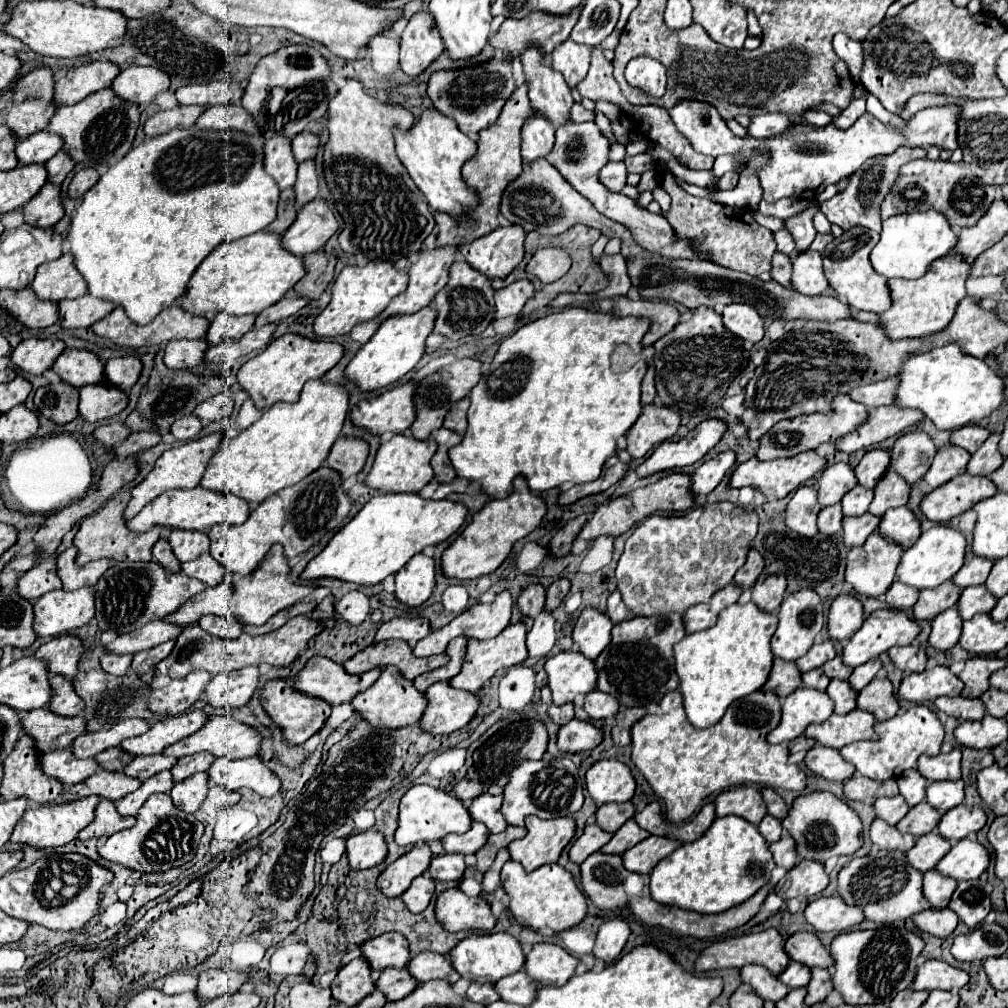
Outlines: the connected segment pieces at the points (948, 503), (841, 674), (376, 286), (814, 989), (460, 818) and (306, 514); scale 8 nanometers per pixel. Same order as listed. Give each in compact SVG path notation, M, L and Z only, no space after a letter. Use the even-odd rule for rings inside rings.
M961 474L925 494L919 508L931 522L945 524L973 508L973 504L979 500L991 498L993 494L997 494L997 488L989 478Z
M835 656L833 660L829 660L829 662L825 662L825 664L823 664L823 672L825 672L825 676L827 676L827 678L847 680L847 678L851 676L853 668L845 666L845 664L841 662L841 658L839 658L839 656Z
M385 260L369 262L365 266L345 266L333 284L329 306L315 320L315 334L317 336L349 334L353 326L377 318L393 300L393 296L405 290L407 282L409 282L407 274L399 272L391 262Z
M813 968L811 970L811 980L809 980L809 986L807 986L805 1004L807 1006L813 1006L817 1002L823 1002L829 996L831 990L833 990L831 974L825 972L823 968Z
M425 784L413 786L405 792L405 796L401 798L401 804L399 804L399 828L395 832L395 842L399 846L433 842L433 840L441 840L443 836L447 836L451 832L463 834L469 830L469 826L471 826L471 816L461 800L457 800L455 796L451 796L443 790L425 786Z
M321 466L313 474L305 476L299 484L279 490L277 494L271 494L265 502L257 504L251 510L245 524L213 526L209 530L211 554L231 574L251 574L257 568L257 564L265 558L269 548L277 542L283 544L287 558L293 558L295 554L309 550L327 532L335 532L345 522L351 506L353 500L343 488L341 474L337 474L337 470L329 466Z

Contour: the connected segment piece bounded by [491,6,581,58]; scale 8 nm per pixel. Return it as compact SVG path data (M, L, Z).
M581 6L573 8L567 14L549 14L549 12L531 12L525 18L507 18L501 24L495 40L491 42L495 50L511 54L517 58L529 42L543 48L545 54L551 54L551 48L565 42L581 16Z

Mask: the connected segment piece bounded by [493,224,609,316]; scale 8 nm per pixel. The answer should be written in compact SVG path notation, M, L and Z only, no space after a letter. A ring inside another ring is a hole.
M581 224L571 226L565 234L557 234L557 236L543 236L543 234L537 234L537 232L529 232L527 238L525 238L525 258L523 258L523 262L521 262L509 276L505 276L505 278L495 278L495 280L493 280L493 288L497 290L497 288L503 288L503 286L511 284L511 282L515 282L515 280L531 278L531 274L525 270L525 266L527 266L529 258L531 258L539 248L561 248L561 250L565 250L565 252L571 256L571 262L573 262L573 264L571 264L571 270L569 270L561 280L557 280L557 282L553 282L553 284L543 284L537 276L533 276L535 294L533 294L533 298L525 304L521 316L525 316L525 314L529 314L529 312L533 312L533 310L545 308L545 306L547 306L557 294L561 294L561 292L585 292L585 294L591 294L591 292L599 292L599 290L607 288L607 286L609 286L609 278L607 278L607 274L601 270L601 266L593 260L593 254L591 254L591 246L593 246L595 240L599 238L599 234L601 234L599 230L593 230L593 228L581 226Z

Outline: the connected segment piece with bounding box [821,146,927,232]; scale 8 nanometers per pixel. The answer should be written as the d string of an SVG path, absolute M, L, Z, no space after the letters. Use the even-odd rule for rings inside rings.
M901 146L901 148L895 150L895 154L869 158L855 174L851 174L849 186L845 190L841 190L831 200L821 204L821 212L827 216L827 220L831 224L841 226L843 230L851 230L855 226L863 226L863 228L871 228L875 232L881 232L881 212L879 210L881 210L881 202L885 200L885 194L889 194L893 182L897 180L897 174L899 174L901 166L907 164L909 160L925 158L925 154L927 152L923 148Z

